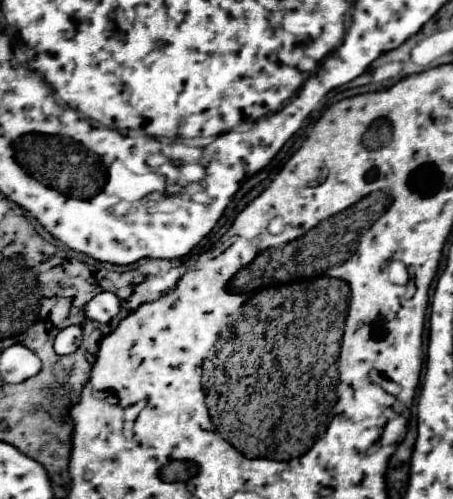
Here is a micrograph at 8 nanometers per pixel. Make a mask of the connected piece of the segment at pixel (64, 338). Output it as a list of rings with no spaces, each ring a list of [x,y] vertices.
[[[75,325],[65,327],[55,335],[53,349],[57,355],[71,355],[81,345],[81,339],[83,339],[81,327],[75,327]]]

